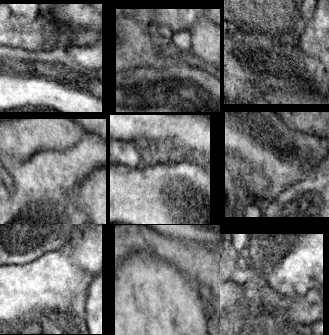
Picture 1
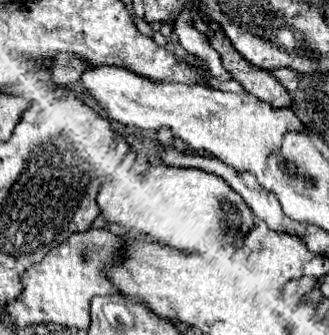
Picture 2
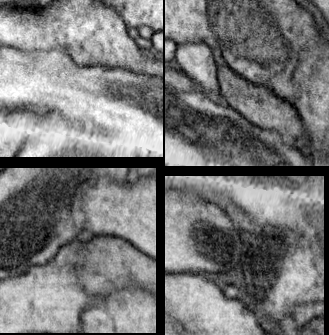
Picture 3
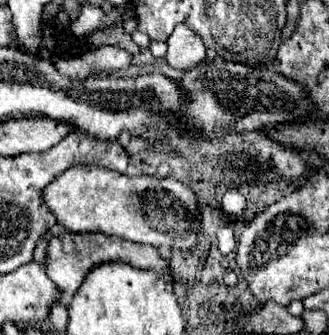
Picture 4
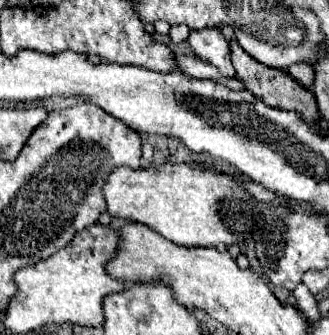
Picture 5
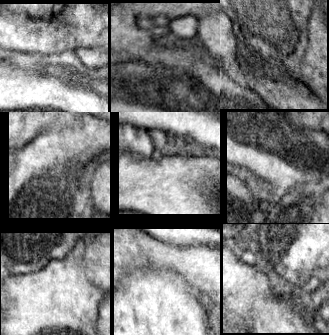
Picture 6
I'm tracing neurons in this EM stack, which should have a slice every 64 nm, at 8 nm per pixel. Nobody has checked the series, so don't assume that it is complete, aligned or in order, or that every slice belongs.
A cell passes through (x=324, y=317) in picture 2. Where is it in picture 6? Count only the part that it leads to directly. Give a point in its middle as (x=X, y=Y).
(x=326, y=292)

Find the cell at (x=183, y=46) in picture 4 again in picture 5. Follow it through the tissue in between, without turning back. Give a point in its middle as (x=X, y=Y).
(x=208, y=43)

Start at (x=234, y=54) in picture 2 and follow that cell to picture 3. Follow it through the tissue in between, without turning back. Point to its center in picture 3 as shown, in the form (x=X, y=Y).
(x=259, y=106)

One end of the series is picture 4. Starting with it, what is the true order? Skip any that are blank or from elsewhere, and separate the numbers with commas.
4, 1, 6, 3, 5, 2

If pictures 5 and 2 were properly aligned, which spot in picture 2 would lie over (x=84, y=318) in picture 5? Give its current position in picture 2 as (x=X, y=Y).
(x=70, y=319)

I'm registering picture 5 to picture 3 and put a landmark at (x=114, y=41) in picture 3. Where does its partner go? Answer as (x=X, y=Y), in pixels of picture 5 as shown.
(x=130, y=37)

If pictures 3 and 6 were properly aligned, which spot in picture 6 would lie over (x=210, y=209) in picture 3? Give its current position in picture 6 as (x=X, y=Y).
(x=231, y=180)

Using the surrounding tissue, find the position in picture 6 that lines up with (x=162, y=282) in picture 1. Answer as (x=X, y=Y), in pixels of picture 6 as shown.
(x=162, y=286)

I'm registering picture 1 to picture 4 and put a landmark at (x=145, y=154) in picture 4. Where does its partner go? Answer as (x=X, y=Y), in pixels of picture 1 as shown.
(x=159, y=142)

